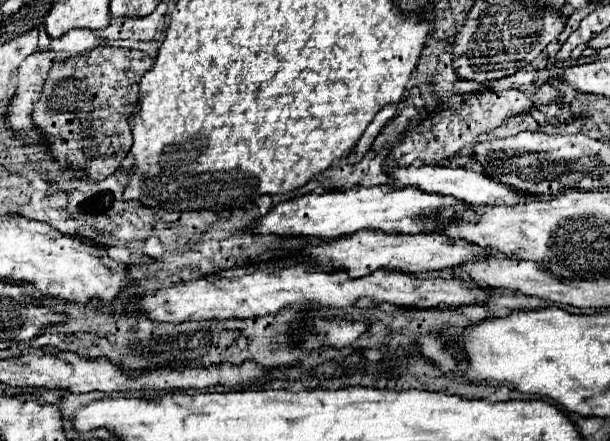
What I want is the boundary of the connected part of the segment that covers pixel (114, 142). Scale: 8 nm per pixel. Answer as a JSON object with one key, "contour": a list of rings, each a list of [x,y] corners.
{"contour":[[[97,47],[87,55],[53,65],[33,121],[49,139],[51,153],[61,165],[89,171],[91,181],[103,181],[121,167],[133,145],[129,115],[137,111],[139,81],[151,65],[153,59],[143,51],[117,47]]]}

